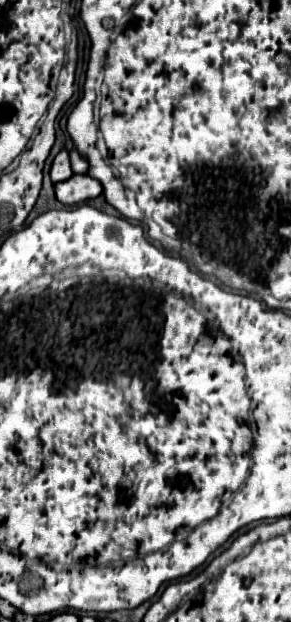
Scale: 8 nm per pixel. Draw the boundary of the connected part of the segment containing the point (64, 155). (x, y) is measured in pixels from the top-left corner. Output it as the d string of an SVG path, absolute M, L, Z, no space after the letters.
M60 150L52 162L52 170L50 170L50 176L52 176L52 182L62 182L62 180L68 180L72 176L72 164L70 164L70 152L68 150Z

